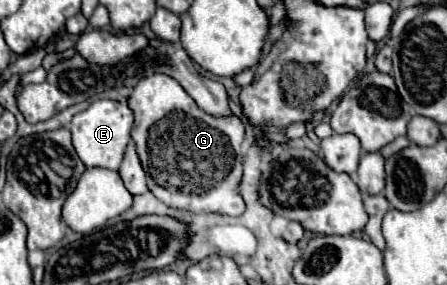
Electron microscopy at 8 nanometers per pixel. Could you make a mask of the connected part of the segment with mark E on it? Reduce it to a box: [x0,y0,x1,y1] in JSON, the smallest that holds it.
[71,99,133,169]

